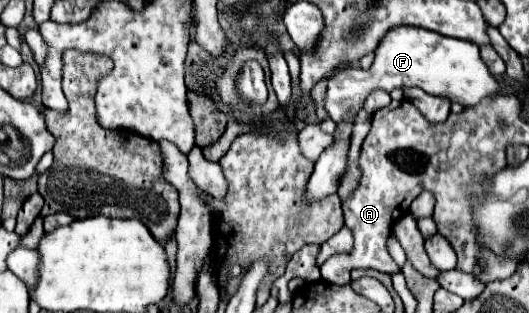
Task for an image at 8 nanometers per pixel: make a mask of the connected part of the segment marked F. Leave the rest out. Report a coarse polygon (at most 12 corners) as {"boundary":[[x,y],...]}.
{"boundary":[[391,29],[371,69],[329,79],[339,123],[369,93],[421,87],[463,107],[505,89],[475,43]]}

